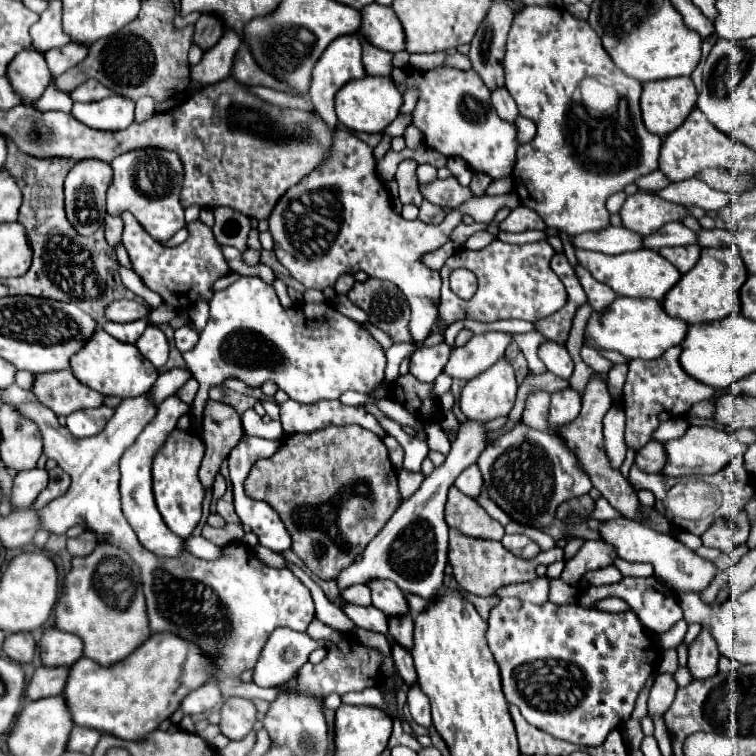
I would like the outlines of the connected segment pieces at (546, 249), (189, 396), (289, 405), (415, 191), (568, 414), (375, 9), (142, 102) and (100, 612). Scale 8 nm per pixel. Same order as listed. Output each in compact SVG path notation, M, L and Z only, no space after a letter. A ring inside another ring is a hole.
M494 240L482 250L468 250L468 248L458 248L454 252L444 268L440 270L442 276L442 298L440 298L440 332L434 332L430 340L422 342L422 346L416 344L394 344L392 348L386 350L386 382L394 382L400 376L400 364L404 358L412 358L416 350L420 348L432 348L444 342L444 330L462 318L468 320L478 320L478 322L496 322L496 320L506 320L506 318L520 318L528 322L538 322L542 318L548 318L554 314L558 308L566 304L566 290L562 286L562 280L554 274L550 268L550 258L554 256L554 248L544 240L544 242L534 242L534 244L506 244L502 240ZM456 268L468 268L470 272L476 274L478 278L478 290L476 296L470 300L458 298L448 284L448 276Z
M190 378L188 380L188 386L182 386L182 390L178 390L178 396L186 402L186 404L192 404L194 396L196 396L196 380Z
M286 400L284 404L280 404L280 422L284 426L284 434L296 432L306 434L332 424L334 426L358 424L382 436L382 426L372 414L368 414L362 406L344 406L340 404L340 400L316 402L314 406L302 406L300 402Z
M404 160L398 166L396 180L398 180L398 186L400 186L398 198L400 198L402 204L416 204L416 206L420 206L420 202L424 200L424 196L422 196L422 192L418 188L416 168L418 168L416 160Z
M566 388L566 390L558 390L552 394L552 404L550 404L550 424L560 426L560 424L568 424L572 422L582 408L582 398L576 390Z
M374 2L362 8L362 26L358 34L382 50L388 52L404 50L404 30L390 6Z
M140 98L136 102L136 114L134 114L134 122L144 122L154 114L154 100L152 98Z
M108 540L98 542L92 554L74 558L72 568L62 582L62 594L54 608L58 630L74 632L84 642L84 656L102 666L112 666L130 656L150 638L142 576L130 554Z

